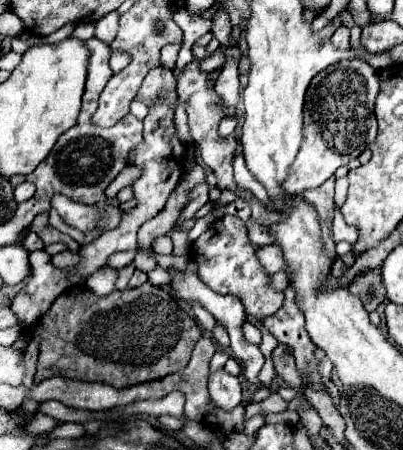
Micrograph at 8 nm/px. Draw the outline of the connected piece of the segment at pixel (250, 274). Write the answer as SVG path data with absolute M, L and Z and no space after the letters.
M224 216L216 220L198 240L192 244L192 260L198 266L198 276L218 294L232 294L242 300L248 314L258 320L264 320L282 306L284 294L276 294L268 290L270 274L260 266L258 258L254 256L256 246L248 240L246 226L238 216Z

